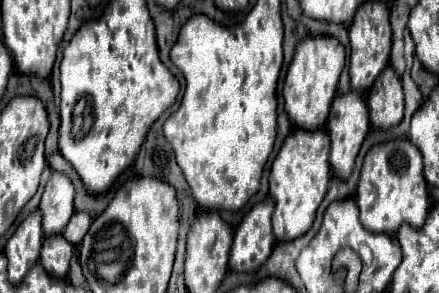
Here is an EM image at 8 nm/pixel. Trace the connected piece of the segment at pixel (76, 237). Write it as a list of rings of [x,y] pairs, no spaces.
[[[74,213],[74,217],[70,219],[70,223],[66,225],[66,229],[64,229],[62,235],[72,245],[80,245],[82,243],[82,237],[86,235],[86,231],[90,227],[90,223],[92,223],[92,217],[88,213]]]

